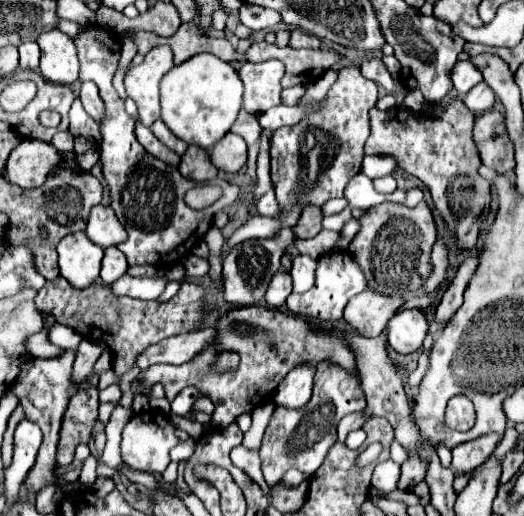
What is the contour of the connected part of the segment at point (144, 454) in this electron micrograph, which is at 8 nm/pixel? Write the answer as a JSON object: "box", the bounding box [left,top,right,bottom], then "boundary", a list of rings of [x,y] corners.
{"box":[121,410,179,474],"boundary":[[[147,410],[141,414],[135,414],[123,428],[123,440],[121,440],[121,458],[129,468],[161,474],[169,466],[169,450],[179,442],[179,438],[173,434],[173,426],[169,424],[167,416],[155,410]]]}

